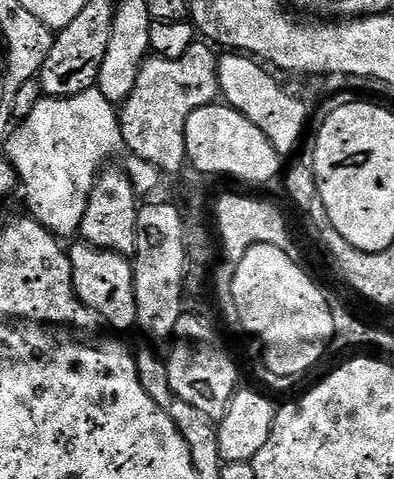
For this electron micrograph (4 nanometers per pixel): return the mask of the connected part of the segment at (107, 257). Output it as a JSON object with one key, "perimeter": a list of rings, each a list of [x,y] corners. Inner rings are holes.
{"perimeter":[[[84,243],[69,245],[67,252],[71,263],[73,286],[77,298],[98,318],[102,317],[118,334],[125,333],[137,325],[137,300],[135,299],[135,279],[130,258],[112,253],[106,249],[96,249]]]}

